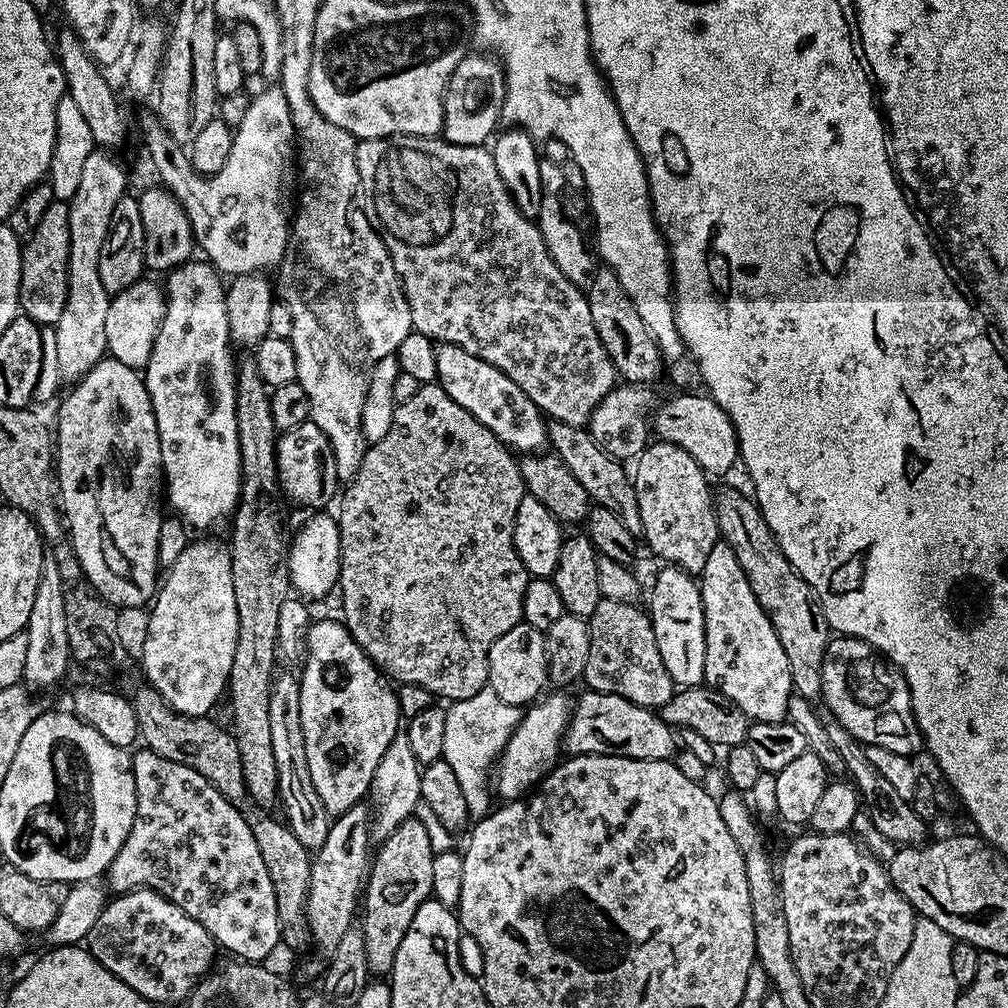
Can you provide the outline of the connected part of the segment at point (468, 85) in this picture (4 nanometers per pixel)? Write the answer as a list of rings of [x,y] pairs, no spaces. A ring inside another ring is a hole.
[[[477,52],[478,54],[467,53],[455,67],[451,75],[450,82],[447,83],[447,89],[443,98],[443,126],[441,135],[443,139],[448,140],[454,145],[485,145],[493,135],[492,130],[499,123],[501,102],[504,100],[504,69],[503,65],[491,55]]]

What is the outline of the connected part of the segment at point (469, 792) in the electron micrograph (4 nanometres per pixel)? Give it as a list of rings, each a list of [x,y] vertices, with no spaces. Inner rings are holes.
[[[490,687],[478,690],[474,698],[466,698],[449,703],[446,708],[446,746],[443,760],[450,764],[454,775],[458,778],[458,786],[462,788],[466,798],[468,815],[479,818],[488,815],[488,792],[490,796],[490,773],[500,759],[506,742],[514,734],[520,724],[522,709],[510,706],[510,702],[502,702],[498,694]]]

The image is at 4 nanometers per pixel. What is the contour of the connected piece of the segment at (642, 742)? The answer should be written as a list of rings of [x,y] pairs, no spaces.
[[[584,690],[570,708],[570,719],[564,729],[563,747],[573,756],[629,756],[635,760],[672,760],[678,745],[673,729],[651,708],[643,708],[618,694]]]

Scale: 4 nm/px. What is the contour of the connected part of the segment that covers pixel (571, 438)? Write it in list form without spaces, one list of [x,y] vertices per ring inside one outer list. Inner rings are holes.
[[[552,420],[546,428],[546,440],[550,448],[552,444],[551,451],[563,462],[566,470],[574,474],[574,478],[578,480],[578,486],[586,490],[589,501],[606,510],[614,510],[614,514],[622,518],[626,530],[630,530],[632,537],[643,537],[642,520],[638,514],[636,486],[630,479],[629,473],[628,476],[624,473],[625,465],[615,460],[610,454],[606,454],[604,448],[600,448],[594,442],[587,427],[578,424],[563,424],[560,420]]]

